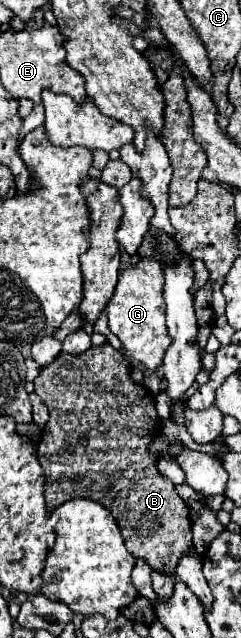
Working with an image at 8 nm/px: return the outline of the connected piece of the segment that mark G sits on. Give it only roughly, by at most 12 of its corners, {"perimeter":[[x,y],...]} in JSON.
{"perimeter":[[143,258],[107,302],[125,354],[155,370],[171,344],[163,266]]}

